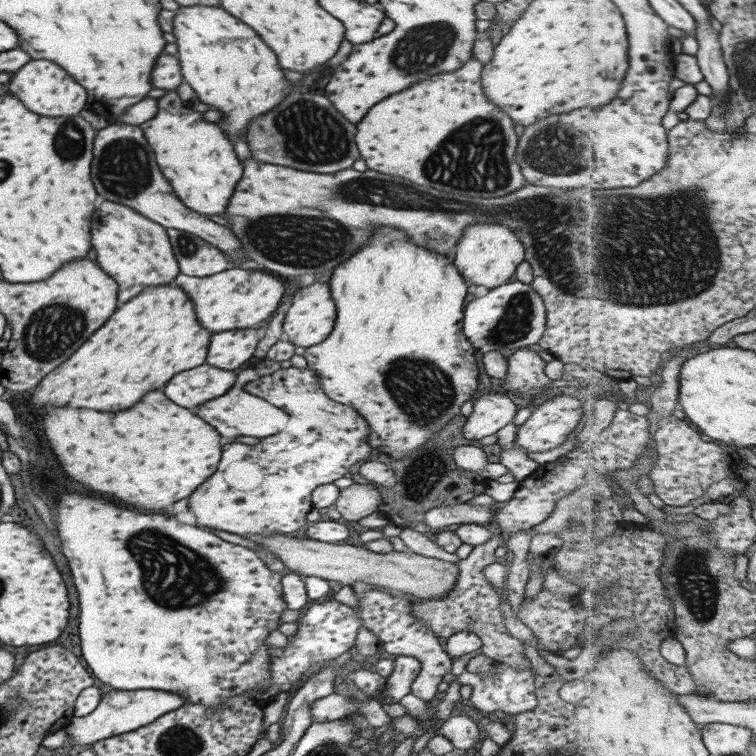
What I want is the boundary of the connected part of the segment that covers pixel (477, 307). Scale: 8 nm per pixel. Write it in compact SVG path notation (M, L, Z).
M510 280L491 288L484 296L469 297L463 306L462 333L475 350L497 351L510 356L518 349L535 345L545 330L545 307L529 284Z

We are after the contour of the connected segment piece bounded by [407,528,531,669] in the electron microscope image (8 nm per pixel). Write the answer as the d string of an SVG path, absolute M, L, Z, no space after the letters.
M493 528L491 538L487 542L472 546L469 556L457 562L458 576L448 594L444 594L442 598L417 600L411 595L407 596L410 600L410 614L417 623L421 623L421 626L429 628L436 638L447 639L457 632L469 630L475 632L480 639L482 655L490 657L496 663L507 663L513 669L531 669L530 661L523 654L521 642L506 634L498 608L501 598L481 572L485 565L495 562L496 557L493 554L499 546L501 537L503 534Z

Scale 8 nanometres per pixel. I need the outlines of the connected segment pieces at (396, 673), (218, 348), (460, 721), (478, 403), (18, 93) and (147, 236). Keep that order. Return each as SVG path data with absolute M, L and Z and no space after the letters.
M397 655L392 660L392 666L391 673L385 678L384 688L376 698L379 705L397 703L402 696L409 694L411 683L420 671L417 659L407 656Z
M254 327L223 330L219 334L213 334L209 340L205 365L237 372L239 366L251 358L257 341L259 339Z
M466 711L459 716L450 716L437 728L437 735L449 739L453 747L473 753L473 743L480 737L478 724L469 718Z
M487 393L472 401L472 412L461 427L463 438L479 440L495 434L509 424L517 412L517 406L502 394Z
M28 60L18 68L7 82L7 93L17 98L18 102L29 112L57 118L57 116L77 116L83 108L89 105L89 98L73 78L69 78L59 66L53 66L47 60Z
M98 200L91 218L91 244L99 268L117 284L117 306L137 296L147 286L165 286L177 274L177 261L166 230L128 206Z

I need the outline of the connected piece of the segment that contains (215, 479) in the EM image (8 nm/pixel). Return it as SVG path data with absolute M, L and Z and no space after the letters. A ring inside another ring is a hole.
M279 368L267 376L248 382L244 387L249 394L265 399L287 414L285 430L259 440L255 446L225 444L217 470L207 482L187 498L189 510L195 516L195 526L203 529L223 530L237 536L249 534L282 533L296 535L307 525L305 514L312 508L311 491L319 485L341 478L352 464L367 458L372 449L367 444L367 428L360 413L339 402L329 400L321 390L317 376L307 368Z

